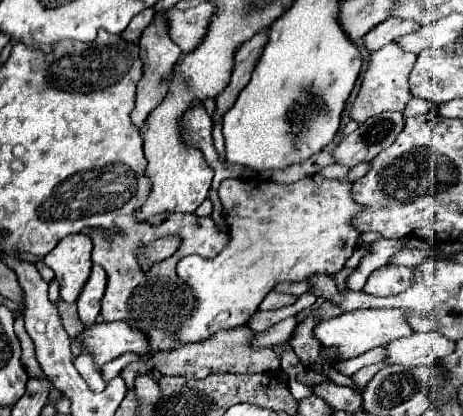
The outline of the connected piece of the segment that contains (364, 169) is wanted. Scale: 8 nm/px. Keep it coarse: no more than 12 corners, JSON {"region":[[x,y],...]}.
{"region":[[370,162],[351,168],[343,180],[353,183],[363,177],[371,168]]}

